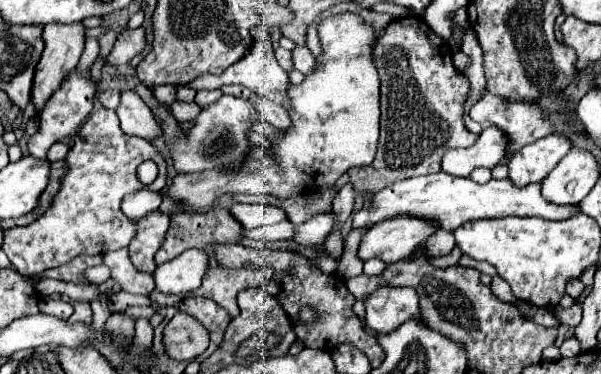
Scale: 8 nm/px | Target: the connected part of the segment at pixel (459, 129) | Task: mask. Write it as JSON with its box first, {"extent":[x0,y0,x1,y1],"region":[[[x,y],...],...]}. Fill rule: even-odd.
{"extent":[349,16,477,192],"region":[[[407,16],[393,20],[373,48],[373,64],[381,78],[381,136],[379,136],[375,160],[369,166],[349,170],[351,184],[355,186],[357,192],[363,190],[379,192],[397,180],[439,172],[445,150],[457,146],[467,148],[475,144],[477,136],[467,132],[461,118],[463,102],[467,100],[467,92],[469,92],[469,82],[467,78],[463,78],[461,72],[455,72],[451,60],[451,46],[445,44],[443,38],[433,34],[433,30],[429,30],[423,18]]]}

